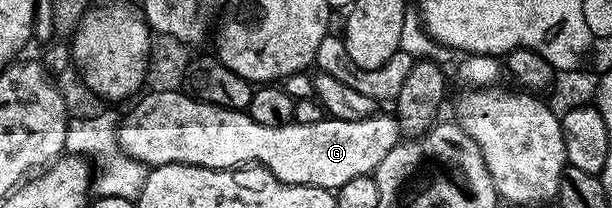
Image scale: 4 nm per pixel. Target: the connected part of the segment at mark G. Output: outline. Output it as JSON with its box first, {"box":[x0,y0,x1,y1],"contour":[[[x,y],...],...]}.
{"box":[118,89,402,191],"contour":[[[164,89],[161,93],[145,92],[135,102],[137,105],[129,111],[125,121],[123,118],[118,129],[120,150],[127,157],[138,159],[149,167],[193,165],[211,169],[235,169],[255,163],[268,169],[287,185],[309,185],[335,191],[342,187],[342,183],[350,183],[350,179],[375,174],[378,163],[382,163],[382,159],[386,159],[386,155],[390,155],[392,148],[402,139],[400,124],[396,122],[395,116],[388,114],[387,117],[384,111],[377,111],[373,117],[366,119],[343,121],[328,117],[318,123],[293,121],[291,125],[282,127],[265,127],[262,123],[254,123],[247,111],[214,107],[210,103],[195,101],[187,92],[179,92],[175,93],[172,89]]]}

